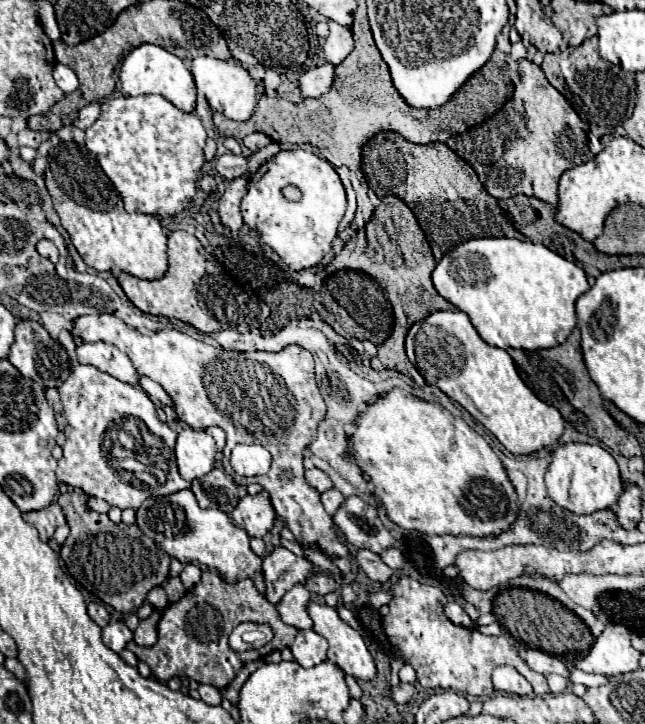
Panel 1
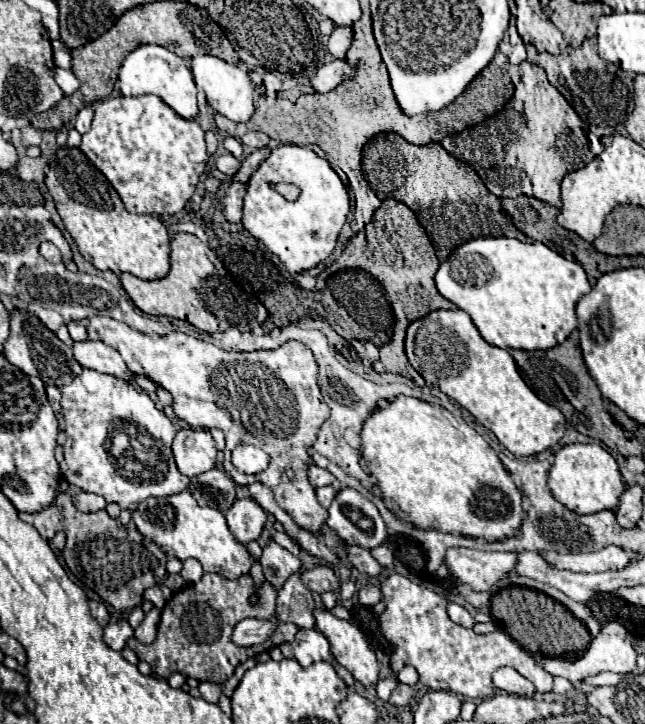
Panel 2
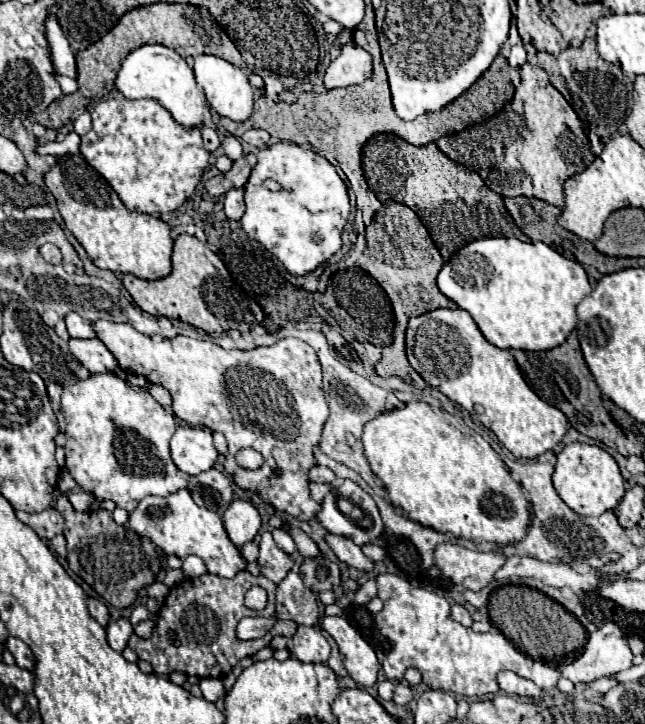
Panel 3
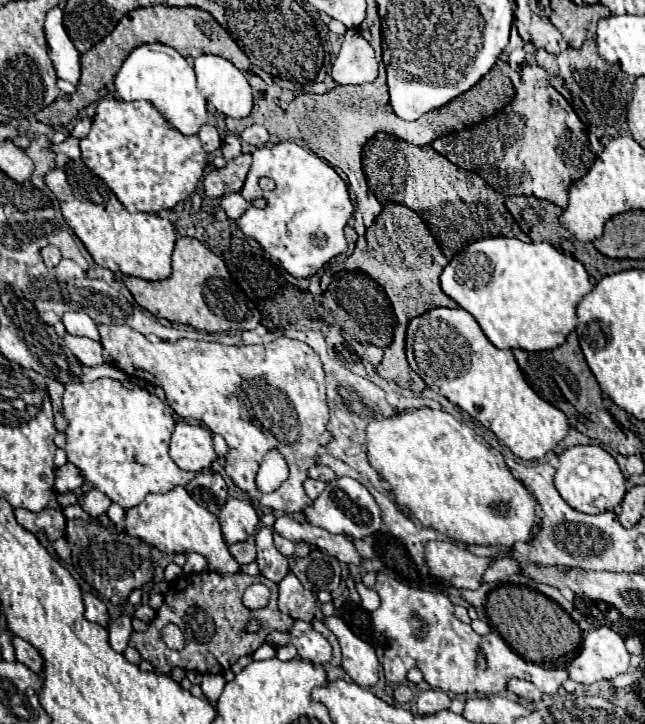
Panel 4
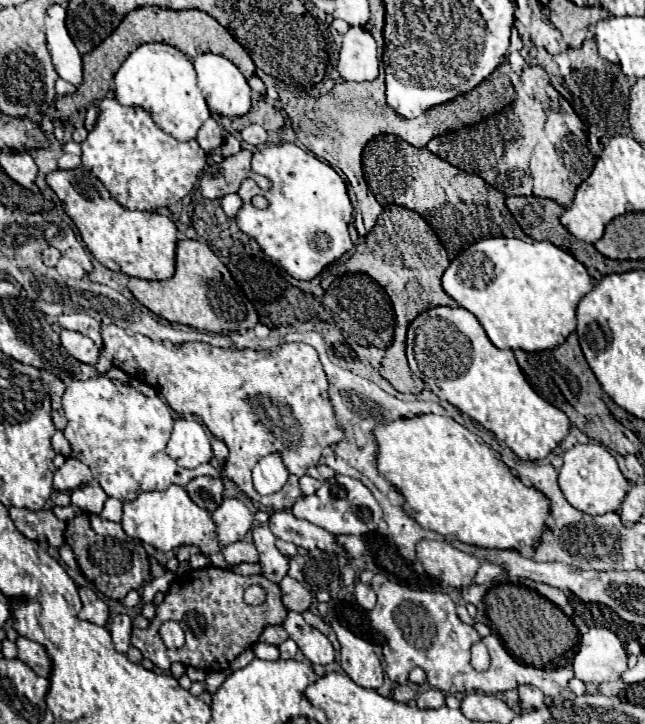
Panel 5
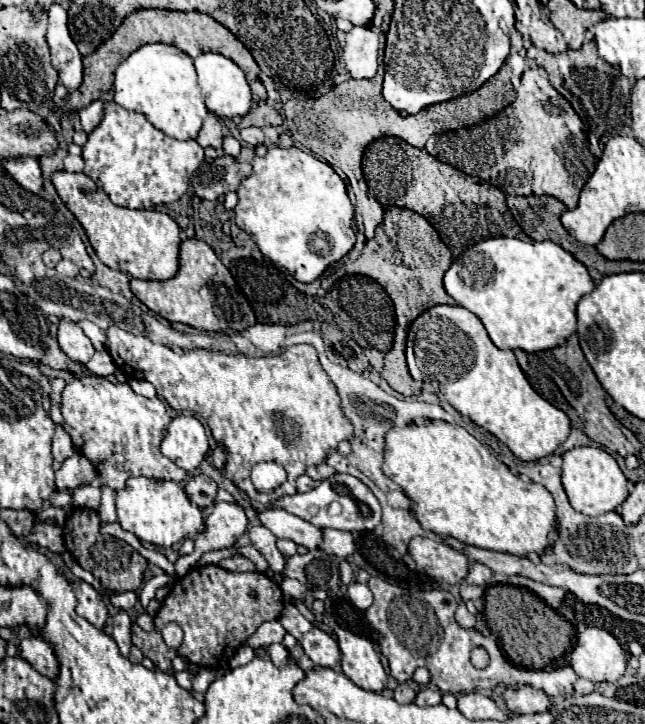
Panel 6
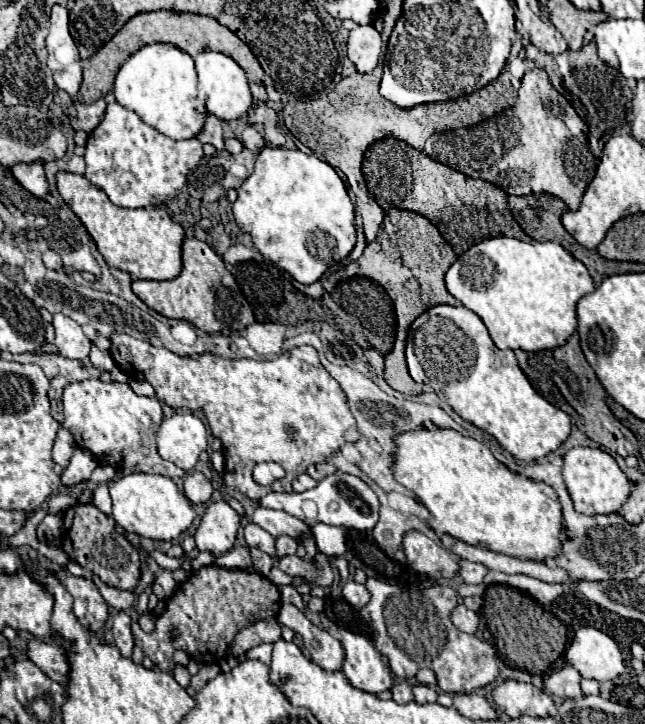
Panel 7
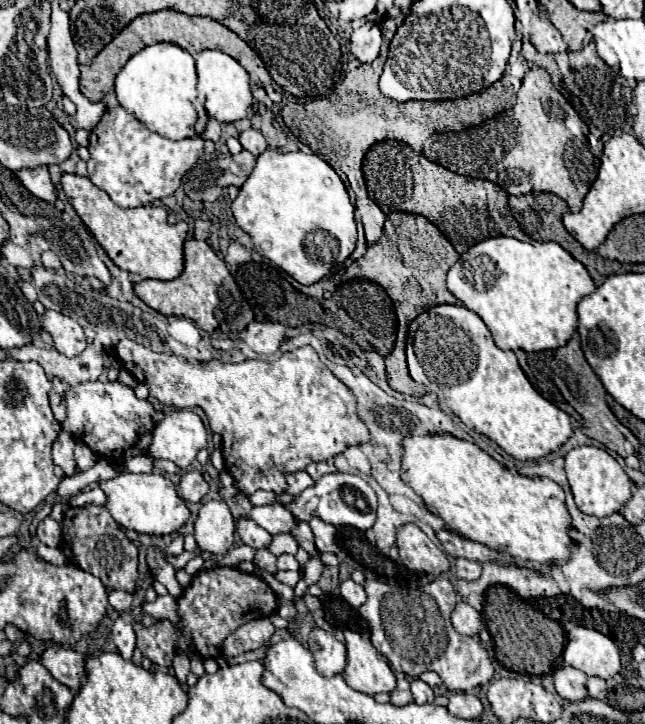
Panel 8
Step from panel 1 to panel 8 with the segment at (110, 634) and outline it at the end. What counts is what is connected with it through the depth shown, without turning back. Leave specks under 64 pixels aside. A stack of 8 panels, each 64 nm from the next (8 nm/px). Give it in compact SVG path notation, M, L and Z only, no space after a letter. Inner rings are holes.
M122 614L116 618L116 622L112 626L112 640L114 640L120 656L124 660L130 660L132 652L136 648L136 634L132 630L132 616L130 614Z

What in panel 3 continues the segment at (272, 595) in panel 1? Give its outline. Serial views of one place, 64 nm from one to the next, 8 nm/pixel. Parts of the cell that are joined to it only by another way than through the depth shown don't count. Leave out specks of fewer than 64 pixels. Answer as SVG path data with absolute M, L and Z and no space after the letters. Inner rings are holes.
M262 532L260 534L258 564L260 564L260 574L262 576L272 580L274 584L280 584L282 578L292 570L294 560L276 546L276 542L272 540L270 532Z

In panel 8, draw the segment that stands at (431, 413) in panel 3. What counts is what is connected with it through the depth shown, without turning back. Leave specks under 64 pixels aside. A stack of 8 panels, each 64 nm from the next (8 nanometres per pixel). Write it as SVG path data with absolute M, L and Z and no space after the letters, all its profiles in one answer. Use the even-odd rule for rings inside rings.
M450 434L436 436L408 436L404 440L402 454L402 480L422 496L424 504L446 522L446 528L480 542L492 550L506 550L520 564L562 564L570 558L570 538L572 518L564 504L564 490L548 478L528 478L522 474L512 474L506 466L496 462L476 444L454 438Z

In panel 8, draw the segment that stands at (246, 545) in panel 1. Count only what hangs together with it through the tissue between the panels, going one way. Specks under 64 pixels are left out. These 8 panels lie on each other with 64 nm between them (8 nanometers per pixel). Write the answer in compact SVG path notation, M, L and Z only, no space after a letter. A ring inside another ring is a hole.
M122 472L116 478L100 480L98 486L106 494L108 512L124 528L132 528L132 530L144 532L144 534L164 536L164 534L176 532L190 518L190 510L186 508L184 500L178 496L174 484L158 472L154 472L154 474Z

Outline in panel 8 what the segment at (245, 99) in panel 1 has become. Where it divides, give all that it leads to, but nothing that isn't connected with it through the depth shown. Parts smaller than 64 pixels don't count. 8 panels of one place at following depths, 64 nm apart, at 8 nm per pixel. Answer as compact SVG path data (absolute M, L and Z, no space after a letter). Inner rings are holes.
M202 50L196 56L196 68L198 68L198 90L206 96L204 108L208 116L226 124L246 118L248 108L253 103L253 96L248 84L248 72L242 66L232 56L220 50Z

